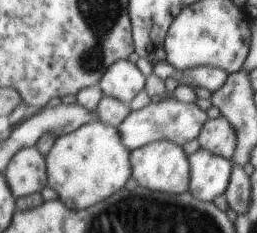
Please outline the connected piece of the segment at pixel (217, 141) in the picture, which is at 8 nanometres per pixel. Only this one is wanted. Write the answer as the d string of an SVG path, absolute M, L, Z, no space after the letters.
M222 116L208 118L196 138L200 148L211 152L212 155L223 156L224 159L230 160L235 153L237 146L235 130Z

